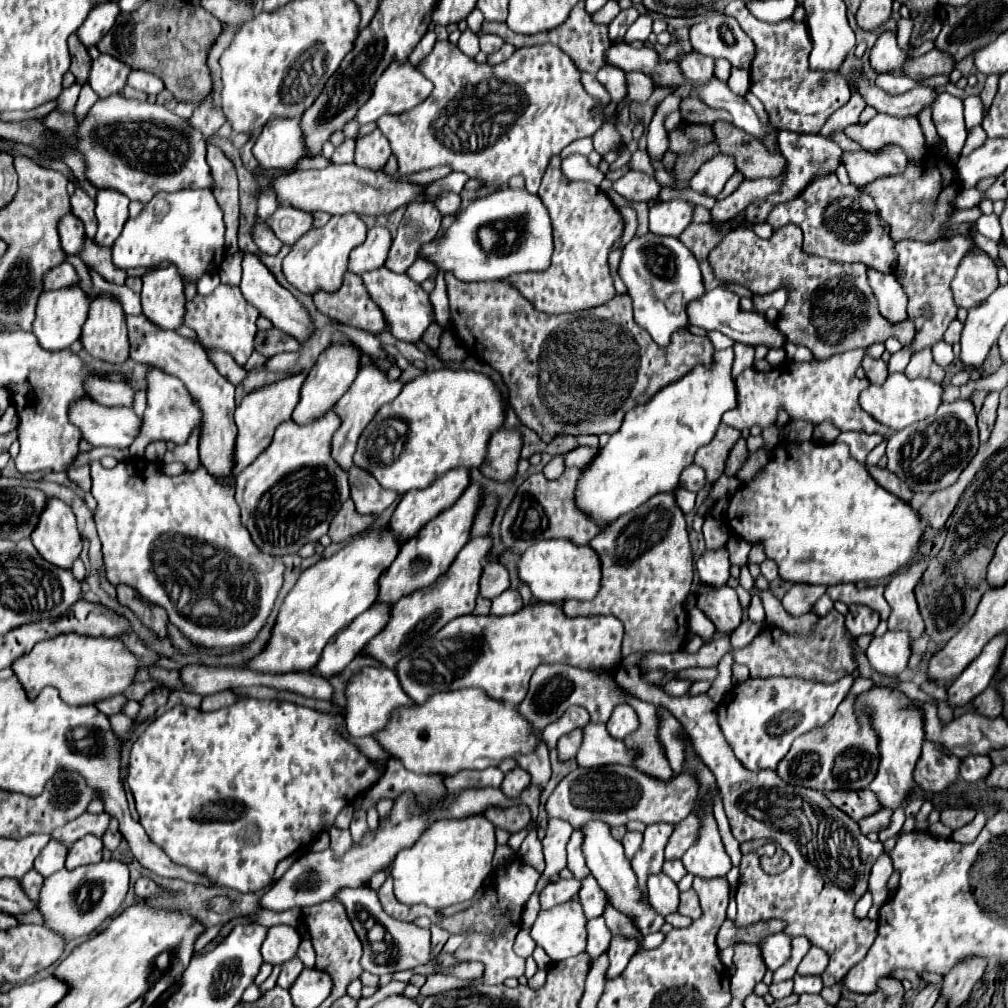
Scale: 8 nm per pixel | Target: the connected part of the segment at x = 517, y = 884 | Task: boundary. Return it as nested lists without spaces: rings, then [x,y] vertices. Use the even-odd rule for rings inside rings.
[[[511,859],[503,867],[497,867],[493,871],[491,879],[483,883],[485,893],[483,893],[483,897],[479,901],[475,901],[469,909],[465,909],[461,913],[455,913],[451,917],[445,917],[445,919],[439,919],[437,913],[431,907],[425,907],[425,905],[421,905],[421,911],[417,911],[415,905],[409,905],[409,907],[401,905],[393,895],[391,877],[377,891],[377,895],[379,895],[379,901],[381,901],[383,909],[385,909],[385,913],[389,913],[395,919],[415,921],[417,917],[425,915],[425,917],[431,919],[433,925],[439,925],[439,927],[447,929],[451,935],[467,935],[467,939],[455,951],[455,957],[459,961],[481,961],[481,963],[485,963],[483,983],[485,985],[499,985],[507,977],[521,977],[523,971],[525,971],[525,959],[515,955],[513,941],[515,941],[515,935],[517,935],[517,931],[521,927],[523,907],[525,907],[527,899],[531,897],[531,893],[535,891],[540,876],[541,873],[531,865],[523,863],[521,859]]]

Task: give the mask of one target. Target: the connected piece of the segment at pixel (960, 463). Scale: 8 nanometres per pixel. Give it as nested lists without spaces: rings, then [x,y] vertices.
[[[969,399],[939,405],[935,415],[925,421],[917,421],[917,425],[909,425],[909,429],[895,431],[889,437],[887,469],[901,477],[901,481],[905,481],[905,485],[909,485],[915,493],[935,493],[953,485],[977,453],[979,433],[975,419],[977,417]]]

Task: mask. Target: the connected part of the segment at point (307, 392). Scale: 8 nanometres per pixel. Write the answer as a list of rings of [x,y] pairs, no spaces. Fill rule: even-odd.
[[[333,343],[331,347],[327,347],[319,355],[317,363],[313,365],[313,369],[309,371],[309,375],[303,383],[301,401],[293,411],[293,421],[307,423],[307,421],[323,417],[323,413],[327,409],[331,409],[343,397],[343,393],[349,389],[351,381],[355,381],[359,367],[361,367],[361,351],[353,343]]]

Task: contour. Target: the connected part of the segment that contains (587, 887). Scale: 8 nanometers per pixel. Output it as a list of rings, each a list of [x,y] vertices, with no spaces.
[[[593,875],[583,879],[581,883],[583,887],[579,891],[579,901],[583,905],[587,919],[601,917],[605,911],[605,893],[601,893],[601,887],[597,887],[597,881],[593,879]]]

